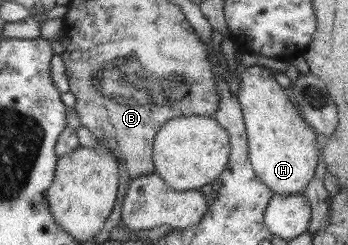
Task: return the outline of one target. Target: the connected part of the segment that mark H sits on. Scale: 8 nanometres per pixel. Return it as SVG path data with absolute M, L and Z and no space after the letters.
M253 66L240 75L241 85L236 96L246 124L248 156L258 180L274 194L302 194L315 179L315 168L319 164L317 135L303 121L288 90L275 81L273 74Z

